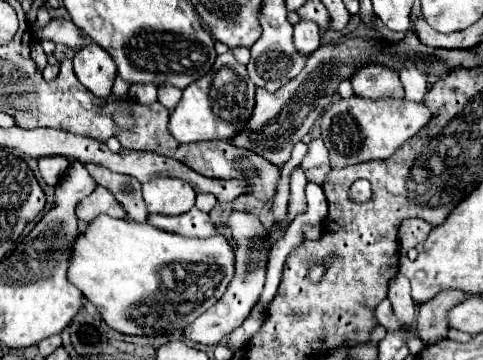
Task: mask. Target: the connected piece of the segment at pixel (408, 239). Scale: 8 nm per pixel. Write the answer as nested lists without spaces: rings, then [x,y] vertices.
[[[406,219],[400,225],[398,237],[400,237],[400,253],[406,253],[408,249],[416,247],[418,243],[422,243],[432,231],[432,225],[428,225],[422,219]]]

